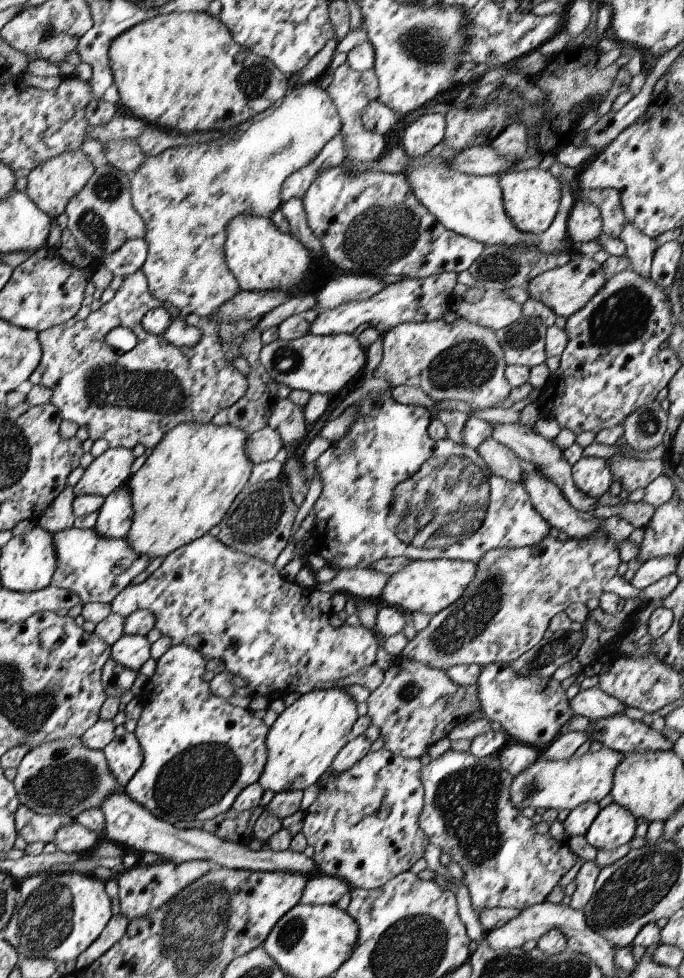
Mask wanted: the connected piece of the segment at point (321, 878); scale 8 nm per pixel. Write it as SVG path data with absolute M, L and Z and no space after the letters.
M318 873L307 878L306 887L302 892L300 903L307 905L336 905L342 896L351 892L345 880L336 876L326 876Z

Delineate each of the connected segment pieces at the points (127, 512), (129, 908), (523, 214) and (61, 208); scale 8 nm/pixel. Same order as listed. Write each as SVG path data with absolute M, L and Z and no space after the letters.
M122 486L109 494L98 511L94 532L104 538L126 539L132 526L132 495L128 486Z
M190 860L180 863L174 861L156 862L152 865L135 864L132 868L124 869L116 875L118 884L118 900L120 900L121 914L128 920L148 916L152 910L160 910L168 900L172 900L180 890L196 882L201 876L210 871L210 860Z
M534 167L518 172L508 172L499 178L503 204L510 220L520 231L542 234L557 217L562 200L562 184L548 170Z
M82 150L78 152L64 152L60 156L55 156L36 166L27 176L27 191L28 198L45 212L52 219L56 219L62 212L65 212L68 202L80 194L80 190L84 190L84 186L88 184L88 180L92 178L94 165L88 160L86 154Z

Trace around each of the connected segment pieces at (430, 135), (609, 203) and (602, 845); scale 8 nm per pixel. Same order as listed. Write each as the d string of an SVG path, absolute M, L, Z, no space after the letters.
M440 113L424 114L414 120L402 134L404 153L418 158L430 152L436 144L443 142L446 128L445 116Z
M594 189L582 191L576 198L572 192L574 202L590 202L598 206L602 216L602 234L608 234L612 238L619 238L622 228L626 224L626 217L622 208L620 193L616 189Z
M618 803L603 808L592 822L584 838L596 850L615 850L635 837L639 820Z

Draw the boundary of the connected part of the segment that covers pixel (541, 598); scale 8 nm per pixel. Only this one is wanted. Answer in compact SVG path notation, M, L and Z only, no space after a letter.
M613 515L604 519L598 532L580 542L570 539L561 542L548 535L534 546L488 550L477 562L476 576L464 590L464 594L454 604L434 615L430 624L420 630L417 637L408 640L408 644L396 658L424 662L430 668L445 671L456 665L479 664L485 667L487 664L510 664L534 648L543 639L554 615L566 610L570 604L582 602L591 605L592 598L599 599L605 593L615 593L624 600L640 596L641 590L618 575L618 566L621 563L618 546L622 540L629 538L632 530L634 525Z

